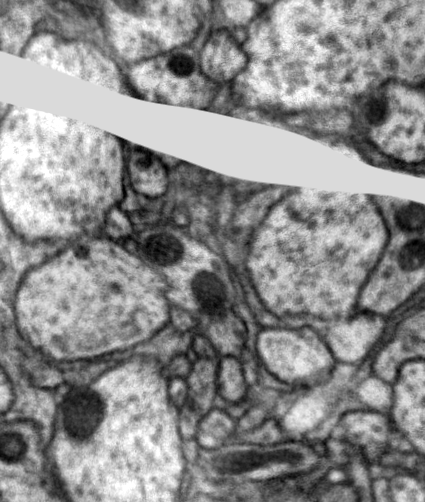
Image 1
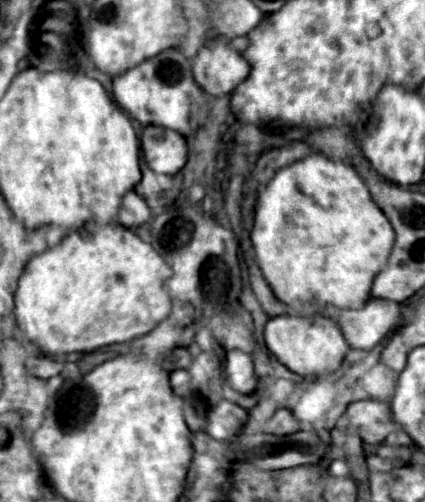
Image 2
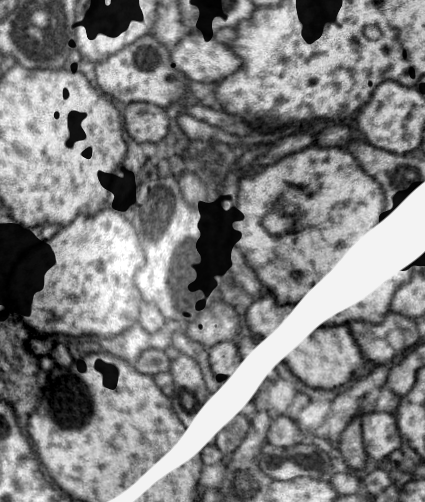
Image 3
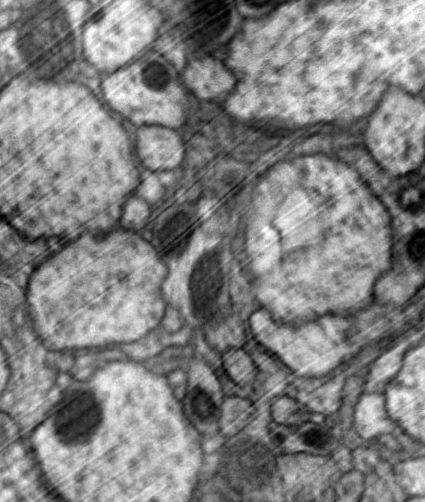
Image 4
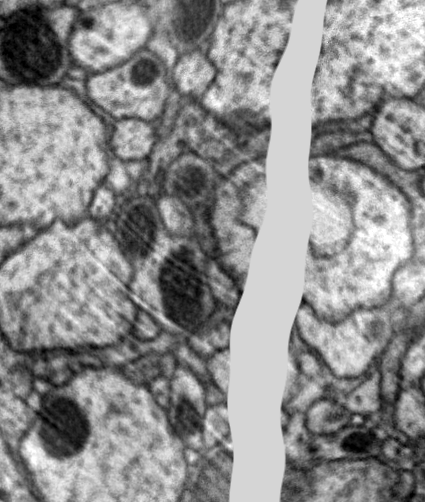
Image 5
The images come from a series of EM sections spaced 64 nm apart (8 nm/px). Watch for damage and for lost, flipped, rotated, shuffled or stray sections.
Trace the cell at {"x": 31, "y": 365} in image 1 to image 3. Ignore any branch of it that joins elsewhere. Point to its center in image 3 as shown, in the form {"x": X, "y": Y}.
{"x": 41, "y": 346}

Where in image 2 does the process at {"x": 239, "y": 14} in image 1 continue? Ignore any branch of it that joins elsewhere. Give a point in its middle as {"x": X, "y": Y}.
{"x": 232, "y": 15}

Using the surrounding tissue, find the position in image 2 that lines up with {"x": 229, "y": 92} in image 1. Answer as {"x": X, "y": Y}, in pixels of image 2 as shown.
{"x": 228, "y": 104}

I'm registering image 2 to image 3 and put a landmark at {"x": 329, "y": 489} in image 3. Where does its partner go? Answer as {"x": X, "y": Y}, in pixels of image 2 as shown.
{"x": 328, "y": 475}

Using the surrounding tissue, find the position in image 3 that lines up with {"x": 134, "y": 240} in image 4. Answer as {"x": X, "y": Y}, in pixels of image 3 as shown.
{"x": 117, "y": 223}

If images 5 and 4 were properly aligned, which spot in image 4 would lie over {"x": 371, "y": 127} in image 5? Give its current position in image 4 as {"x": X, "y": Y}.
{"x": 366, "y": 129}

